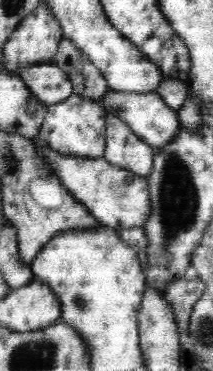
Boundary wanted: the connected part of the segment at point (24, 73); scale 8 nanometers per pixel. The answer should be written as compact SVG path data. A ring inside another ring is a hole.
M44 62L21 68L17 75L27 84L41 104L53 105L74 94L74 85L67 74L55 63Z

